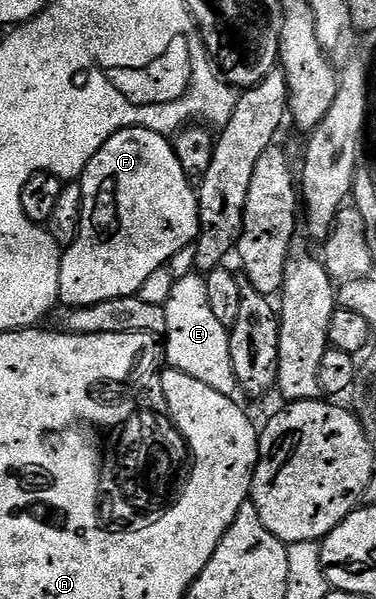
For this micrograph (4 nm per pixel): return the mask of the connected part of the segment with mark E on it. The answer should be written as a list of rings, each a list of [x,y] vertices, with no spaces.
[[[192,274],[176,279],[163,304],[165,310],[165,360],[170,367],[181,374],[189,374],[189,378],[197,378],[197,382],[205,382],[205,386],[213,386],[217,394],[234,397],[239,392],[239,383],[233,374],[233,358],[231,357],[231,333],[215,315],[209,306],[209,290],[207,281],[202,275]]]

